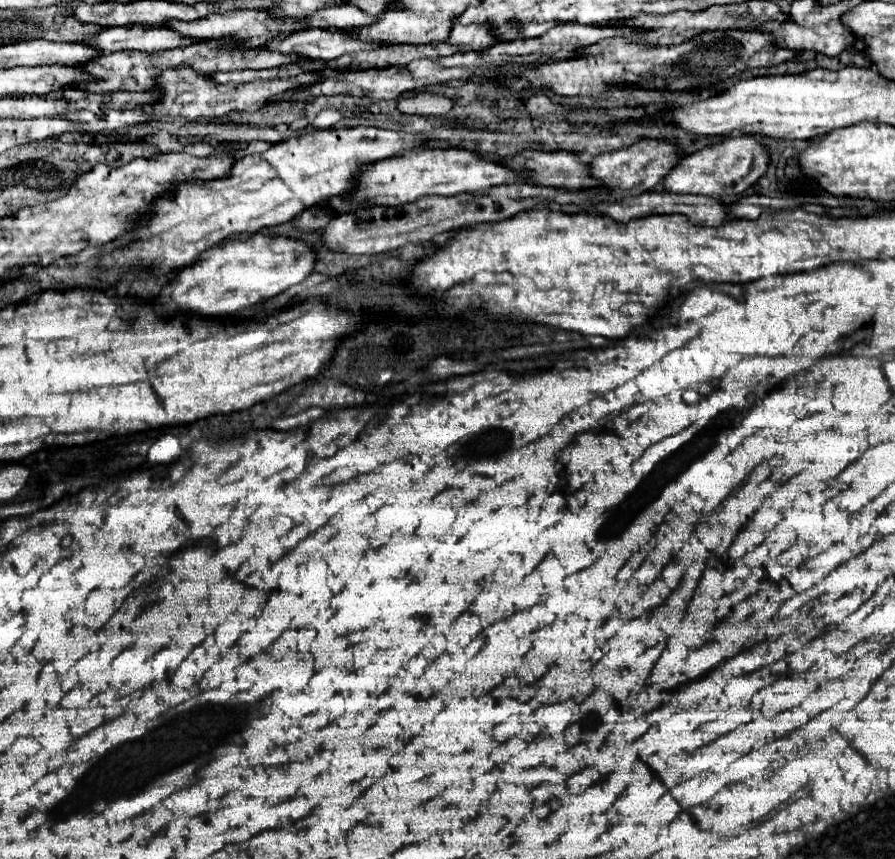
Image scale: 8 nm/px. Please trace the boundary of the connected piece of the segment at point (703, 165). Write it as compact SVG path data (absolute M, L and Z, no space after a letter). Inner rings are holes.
M739 135L727 137L725 143L717 143L713 147L705 147L683 157L667 175L665 175L665 191L669 193L691 193L691 195L709 195L715 199L727 199L741 195L747 187L757 183L757 179L767 171L769 157L765 149L757 143L755 137Z

